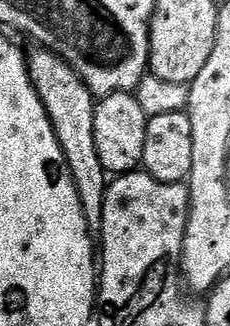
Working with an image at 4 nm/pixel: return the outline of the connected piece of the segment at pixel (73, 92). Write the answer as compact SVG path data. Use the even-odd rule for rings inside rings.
M36 47L34 51L35 53L27 56L27 69L69 162L73 182L81 198L81 210L85 210L85 218L89 222L102 221L109 173L105 166L101 166L101 158L97 158L97 142L93 138L96 97L91 95L89 86L85 86L85 82L73 70L73 66L69 66L69 62L62 60L56 52L48 52L41 47Z

